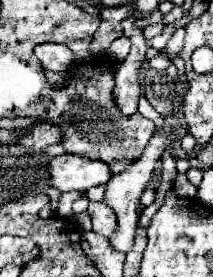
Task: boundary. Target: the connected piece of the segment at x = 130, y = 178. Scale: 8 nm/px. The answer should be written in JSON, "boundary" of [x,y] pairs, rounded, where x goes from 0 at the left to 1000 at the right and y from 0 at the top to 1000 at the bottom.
{"boundary":[[[822,354],[822,390],[812,390],[803,412],[775,426],[775,448],[765,448],[765,462],[756,462],[756,477],[728,477],[718,498],[709,498],[709,513],[690,513],[671,556],[662,556],[615,599],[596,599],[596,614],[577,614],[577,628],[540,628],[540,635],[521,643],[521,657],[502,664],[502,693],[493,693],[493,722],[484,722],[484,729],[493,729],[512,751],[531,751],[531,765],[549,773],[549,801],[559,801],[549,845],[540,845],[512,874],[521,874],[521,888],[531,888],[540,903],[559,903],[559,910],[606,910],[615,888],[624,888],[624,845],[634,845],[643,794],[653,794],[653,773],[634,765],[634,744],[643,744],[643,722],[662,715],[671,686],[690,679],[690,664],[700,664],[700,650],[709,650],[709,628],[718,628],[718,614],[728,614],[737,578],[756,570],[756,556],[765,556],[803,520],[831,520],[831,513],[850,513],[850,505],[878,491],[878,462],[869,462],[869,455],[840,440],[840,426],[831,426],[840,390],[850,390],[850,368],[859,368],[859,354]]]}

